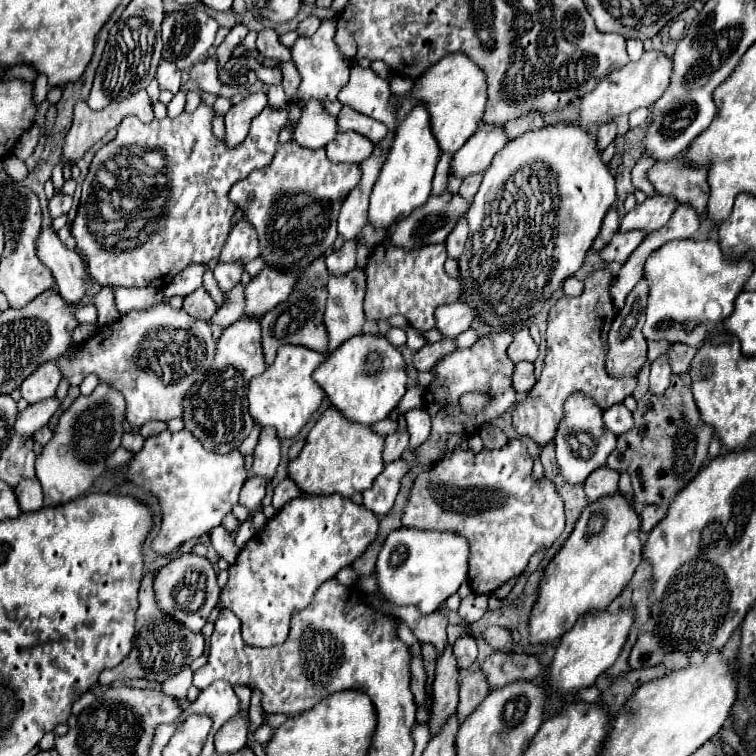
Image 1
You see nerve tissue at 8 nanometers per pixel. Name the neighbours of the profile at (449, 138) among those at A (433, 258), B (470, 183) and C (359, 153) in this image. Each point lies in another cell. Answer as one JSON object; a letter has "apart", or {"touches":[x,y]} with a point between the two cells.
{"A":"apart","B":"apart","C":"apart"}

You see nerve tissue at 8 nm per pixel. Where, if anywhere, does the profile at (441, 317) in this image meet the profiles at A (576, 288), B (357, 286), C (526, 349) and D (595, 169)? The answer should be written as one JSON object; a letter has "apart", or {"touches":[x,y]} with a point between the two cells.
{"A":"apart","B":"apart","C":"apart","D":{"touches":[468,305]}}

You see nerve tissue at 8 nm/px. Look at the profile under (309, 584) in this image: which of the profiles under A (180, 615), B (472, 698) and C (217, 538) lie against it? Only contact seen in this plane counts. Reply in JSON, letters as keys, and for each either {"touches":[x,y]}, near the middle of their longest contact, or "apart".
{"A":{"touches":[218,597]},"B":"apart","C":{"touches":[236,557]}}

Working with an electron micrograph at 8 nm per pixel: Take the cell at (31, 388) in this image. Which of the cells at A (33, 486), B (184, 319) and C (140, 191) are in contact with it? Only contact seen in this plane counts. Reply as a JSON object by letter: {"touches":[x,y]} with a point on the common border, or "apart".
{"A":"apart","B":{"touches":[58,369]},"C":"apart"}

